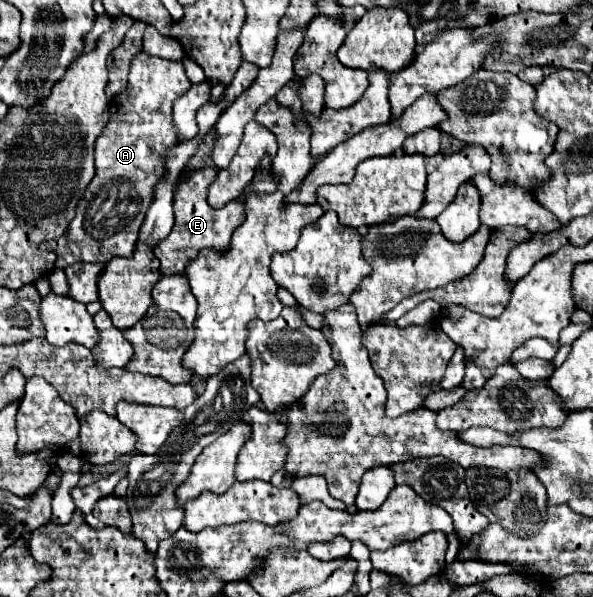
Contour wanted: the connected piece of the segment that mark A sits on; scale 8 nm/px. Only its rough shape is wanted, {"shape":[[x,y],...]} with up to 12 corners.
{"shape":[[142,51],[96,139],[58,269],[132,257],[184,65]]}

